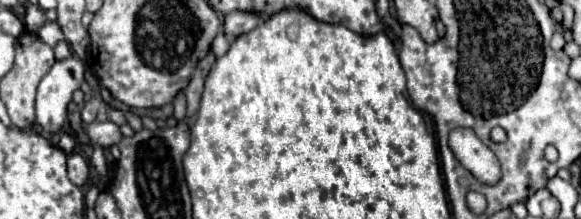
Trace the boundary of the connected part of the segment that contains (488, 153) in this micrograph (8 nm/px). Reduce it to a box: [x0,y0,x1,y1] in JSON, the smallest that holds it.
[450,128,500,184]

